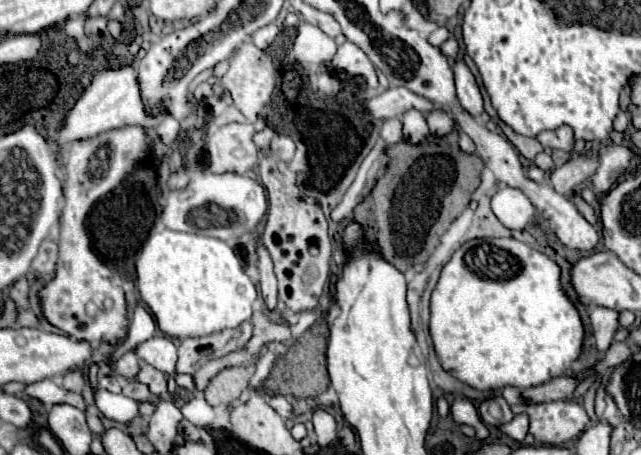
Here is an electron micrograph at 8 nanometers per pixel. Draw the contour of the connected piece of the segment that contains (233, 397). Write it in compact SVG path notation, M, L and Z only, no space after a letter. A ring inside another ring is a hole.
M234 366L234 368L226 368L220 374L216 374L206 390L206 402L210 406L230 406L234 404L242 392L248 388L248 382L254 374L254 366Z

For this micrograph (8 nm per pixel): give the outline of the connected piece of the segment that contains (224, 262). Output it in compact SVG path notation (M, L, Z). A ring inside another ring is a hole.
M162 230L152 234L136 262L138 290L154 314L160 330L168 336L206 336L236 328L252 318L258 290L244 272L236 250L216 238Z

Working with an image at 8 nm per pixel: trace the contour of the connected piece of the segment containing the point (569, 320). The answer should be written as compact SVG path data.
M482 238L462 244L442 268L430 300L430 336L446 372L476 390L506 386L534 388L564 376L584 346L584 324L560 282L560 266L546 254L514 238Z

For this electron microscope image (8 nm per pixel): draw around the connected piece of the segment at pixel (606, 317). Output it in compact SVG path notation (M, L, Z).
M596 306L590 314L590 325L592 331L600 332L600 335L595 338L595 347L601 354L604 354L610 348L614 334L620 330L618 312L604 308L604 306Z

